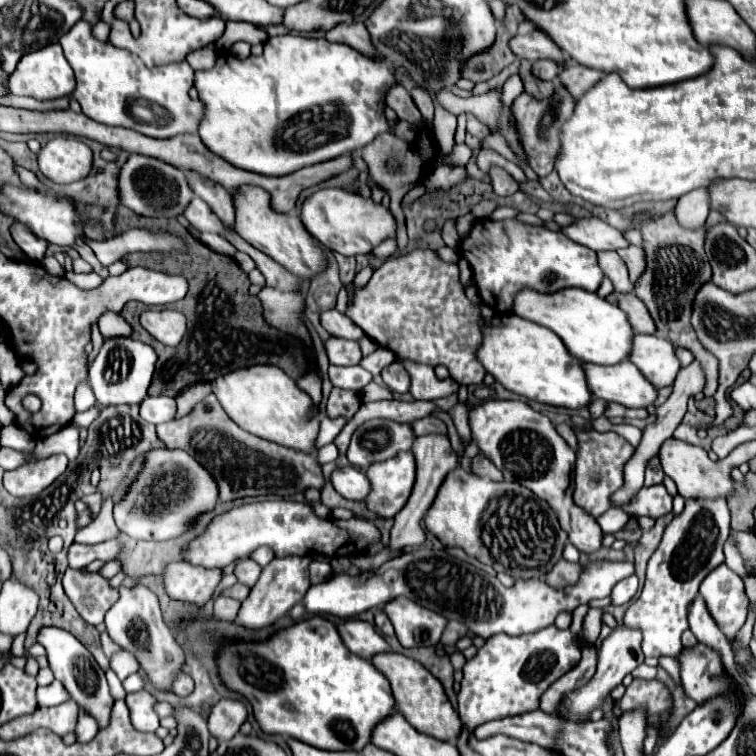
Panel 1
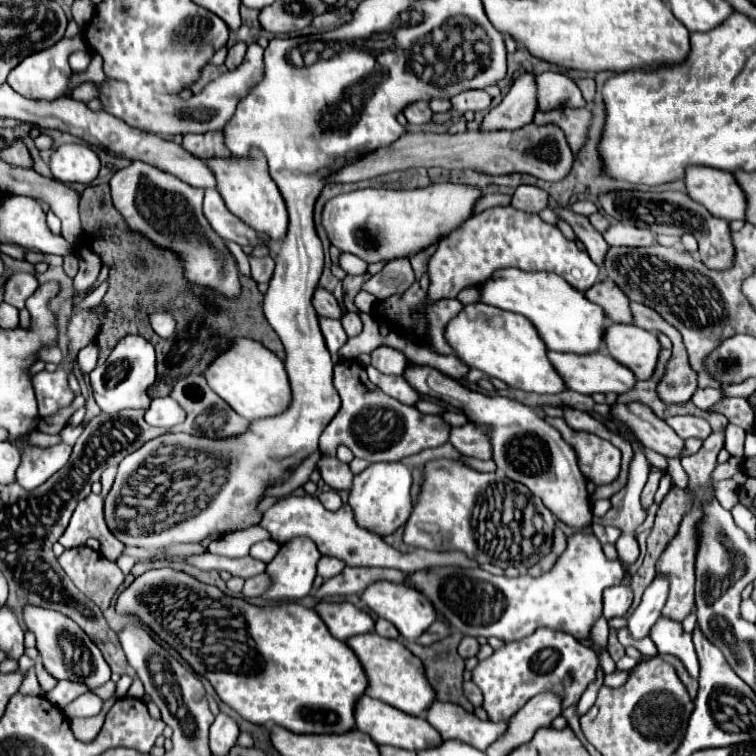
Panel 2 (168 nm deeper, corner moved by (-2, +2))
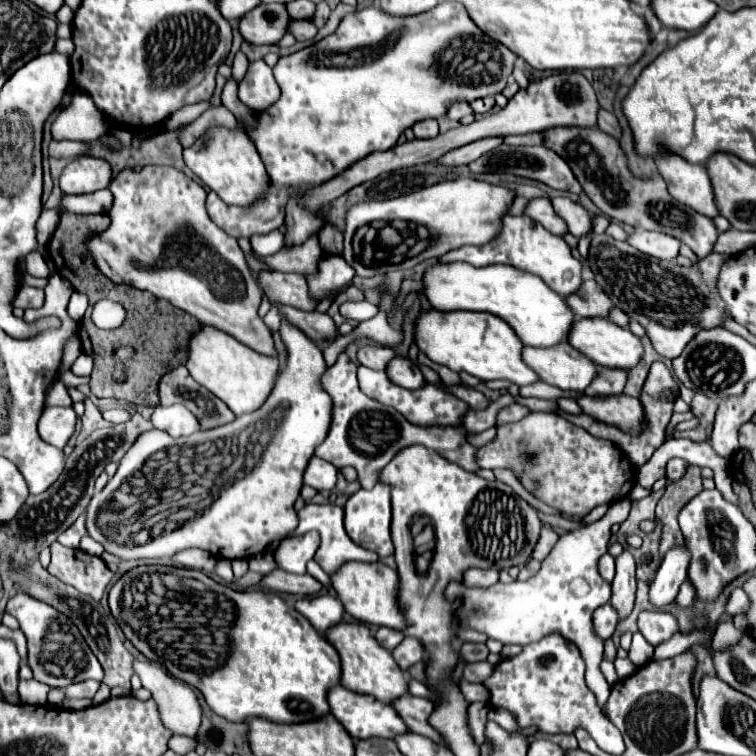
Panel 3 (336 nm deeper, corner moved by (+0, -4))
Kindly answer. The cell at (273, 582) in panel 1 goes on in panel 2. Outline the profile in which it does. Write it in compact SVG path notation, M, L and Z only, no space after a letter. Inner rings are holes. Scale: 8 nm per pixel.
M291 538L291 542L281 544L279 554L267 564L273 584L263 598L283 602L307 596L317 574L315 566L319 558L321 554L311 538Z

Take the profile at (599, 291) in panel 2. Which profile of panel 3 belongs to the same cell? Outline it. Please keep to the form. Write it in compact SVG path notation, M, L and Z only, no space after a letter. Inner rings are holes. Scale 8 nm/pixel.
M585 280L581 288L565 300L577 318L609 318L613 308L611 298L595 284L595 280Z

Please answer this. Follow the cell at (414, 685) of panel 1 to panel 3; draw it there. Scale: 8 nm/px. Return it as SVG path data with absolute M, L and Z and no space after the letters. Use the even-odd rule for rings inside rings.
M341 624L341 628L333 628L333 632L325 632L325 638L333 644L333 648L341 656L343 672L341 672L341 686L347 690L373 696L385 704L391 704L409 692L409 674L407 670L399 668L393 660L391 652L385 650L369 632L365 624Z

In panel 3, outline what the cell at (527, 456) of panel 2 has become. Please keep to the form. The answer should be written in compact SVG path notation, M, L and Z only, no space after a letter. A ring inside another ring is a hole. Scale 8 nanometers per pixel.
M397 356L397 360L393 360L393 364L389 364L387 368L387 376L389 380L393 380L397 386L403 386L407 390L415 390L415 388L423 388L427 384L423 372L407 358Z

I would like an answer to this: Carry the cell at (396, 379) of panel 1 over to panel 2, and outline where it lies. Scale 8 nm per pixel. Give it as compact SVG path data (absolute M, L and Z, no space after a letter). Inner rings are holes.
M379 346L371 352L371 364L383 372L383 374L397 374L401 376L405 366L407 366L407 358L403 352L389 348L389 346Z

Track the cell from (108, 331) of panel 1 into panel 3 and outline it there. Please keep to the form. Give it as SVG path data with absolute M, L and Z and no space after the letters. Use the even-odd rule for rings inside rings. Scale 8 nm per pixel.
M81 354L71 366L71 372L75 376L91 376L91 368L93 368L93 360L87 354Z

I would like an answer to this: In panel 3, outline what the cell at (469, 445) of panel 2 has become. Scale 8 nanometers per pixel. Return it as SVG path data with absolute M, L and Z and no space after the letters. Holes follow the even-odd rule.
M531 412L519 422L497 426L497 436L477 448L475 460L481 468L513 470L525 488L537 498L561 514L575 518L587 516L599 504L611 504L621 496L627 496L635 484L635 466L615 444L597 440L569 420L547 412ZM529 450L533 452L535 462L531 466L517 464L517 460L521 460L519 454Z

